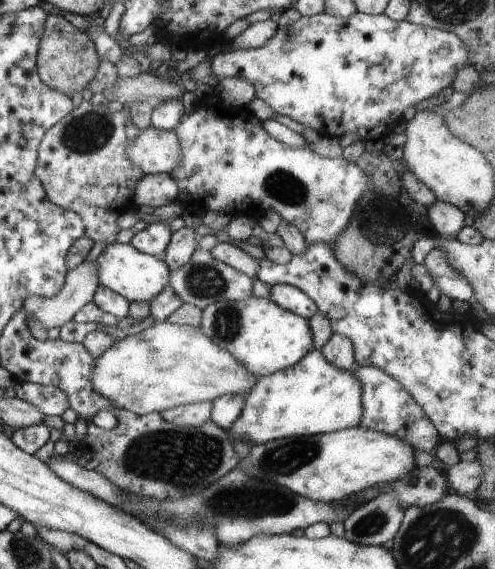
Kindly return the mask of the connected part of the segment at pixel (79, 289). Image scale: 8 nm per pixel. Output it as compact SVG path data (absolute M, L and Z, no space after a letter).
M84 260L81 265L71 269L66 276L64 287L51 298L42 296L28 296L22 304L29 320L38 321L45 330L61 328L68 323L87 303L90 303L95 296L98 287L98 263L96 261Z

